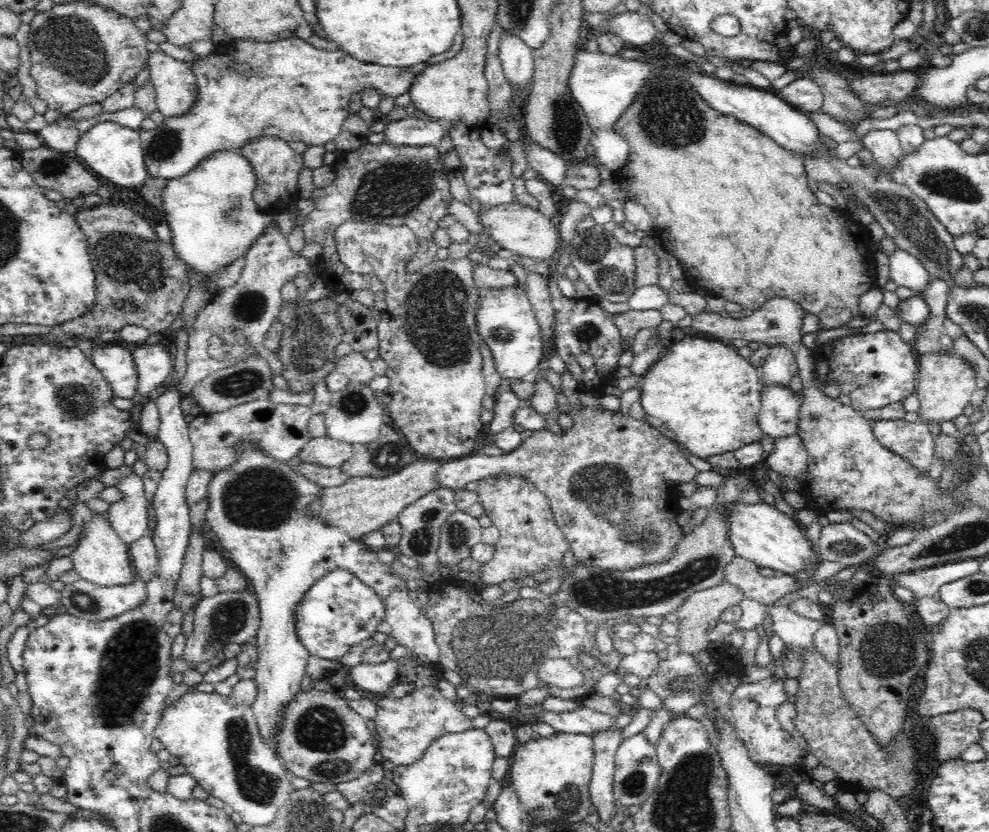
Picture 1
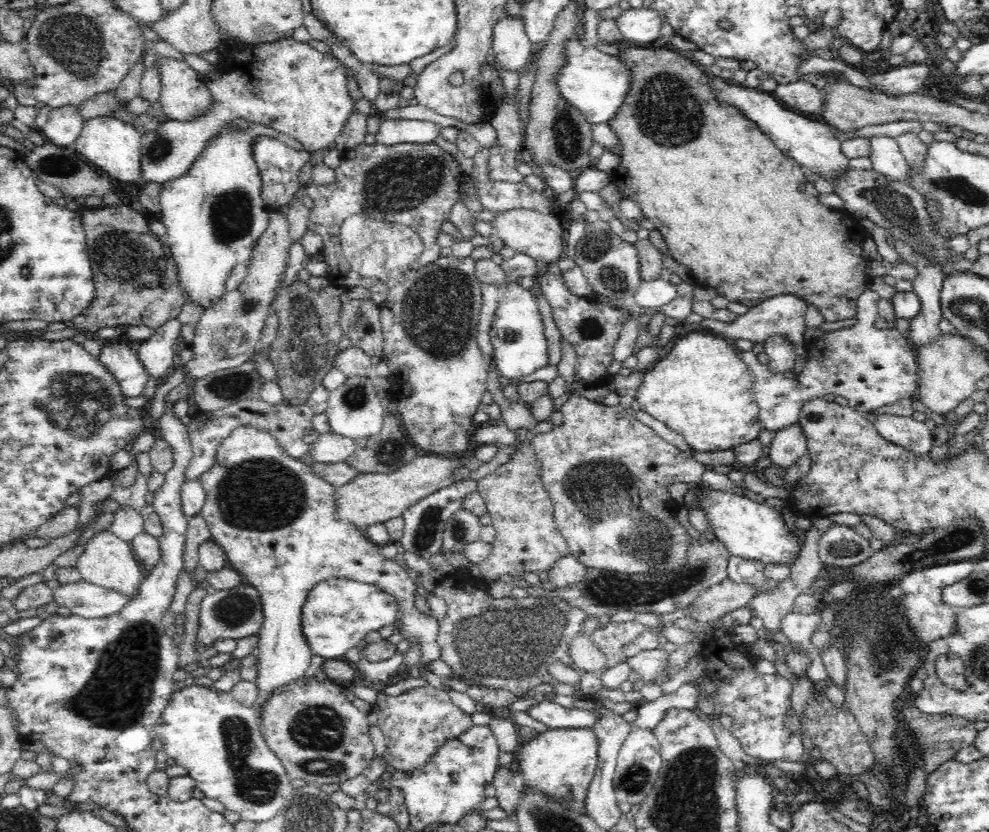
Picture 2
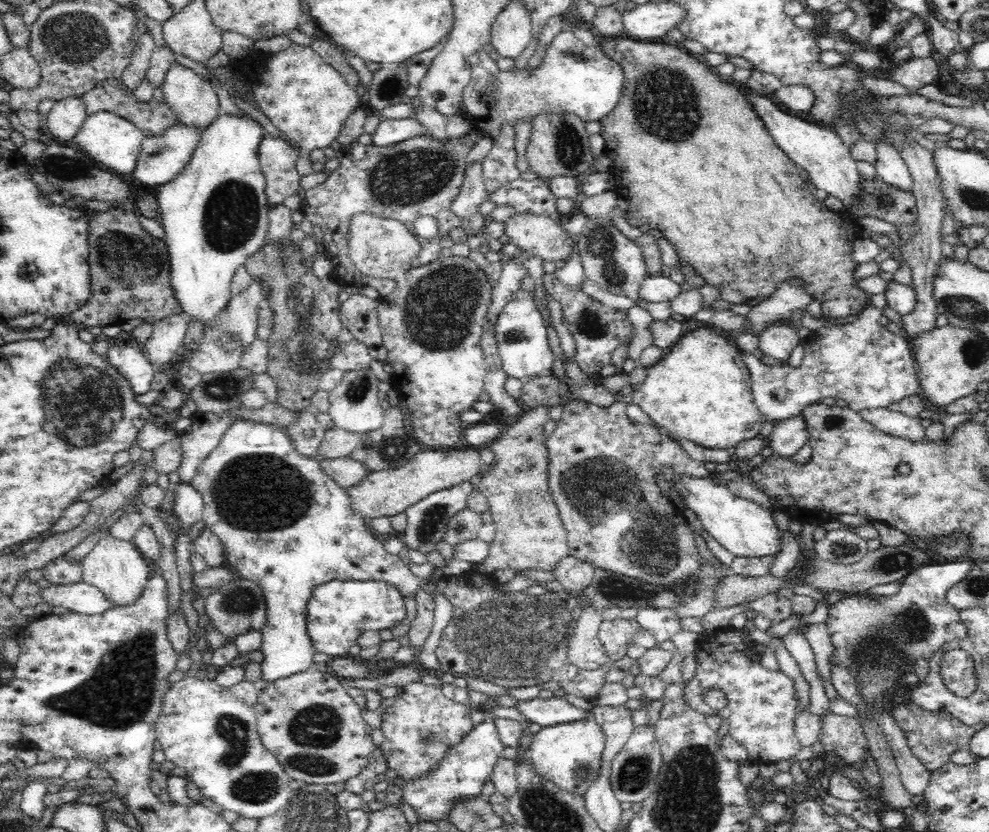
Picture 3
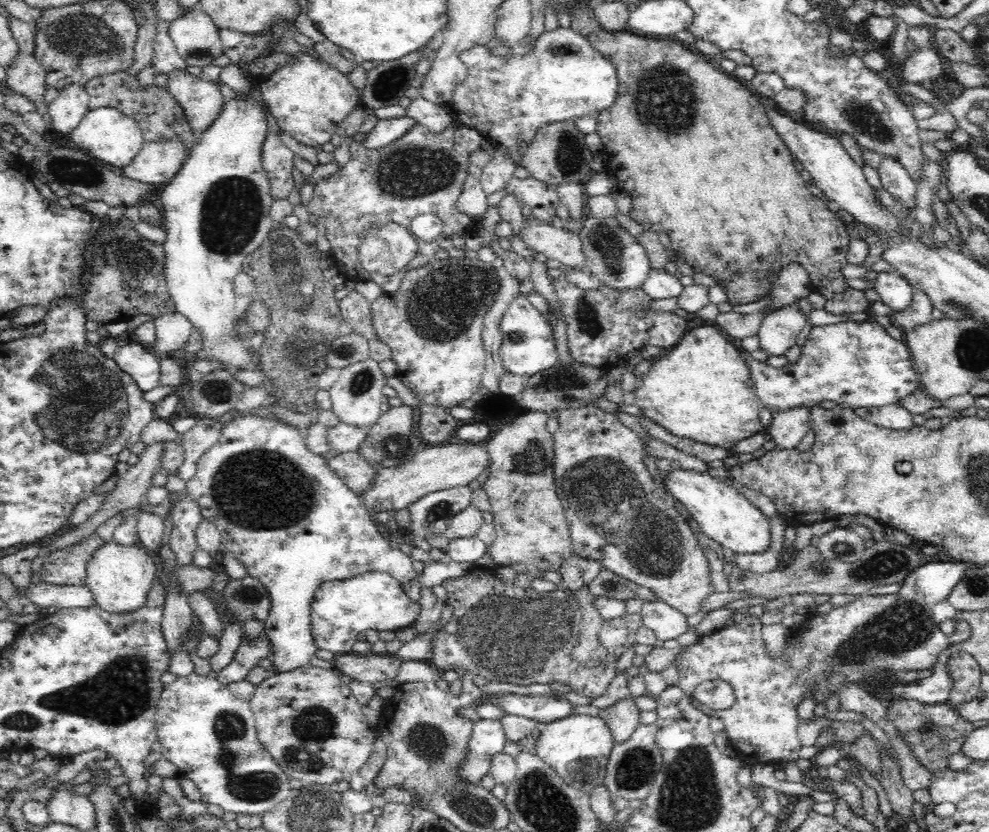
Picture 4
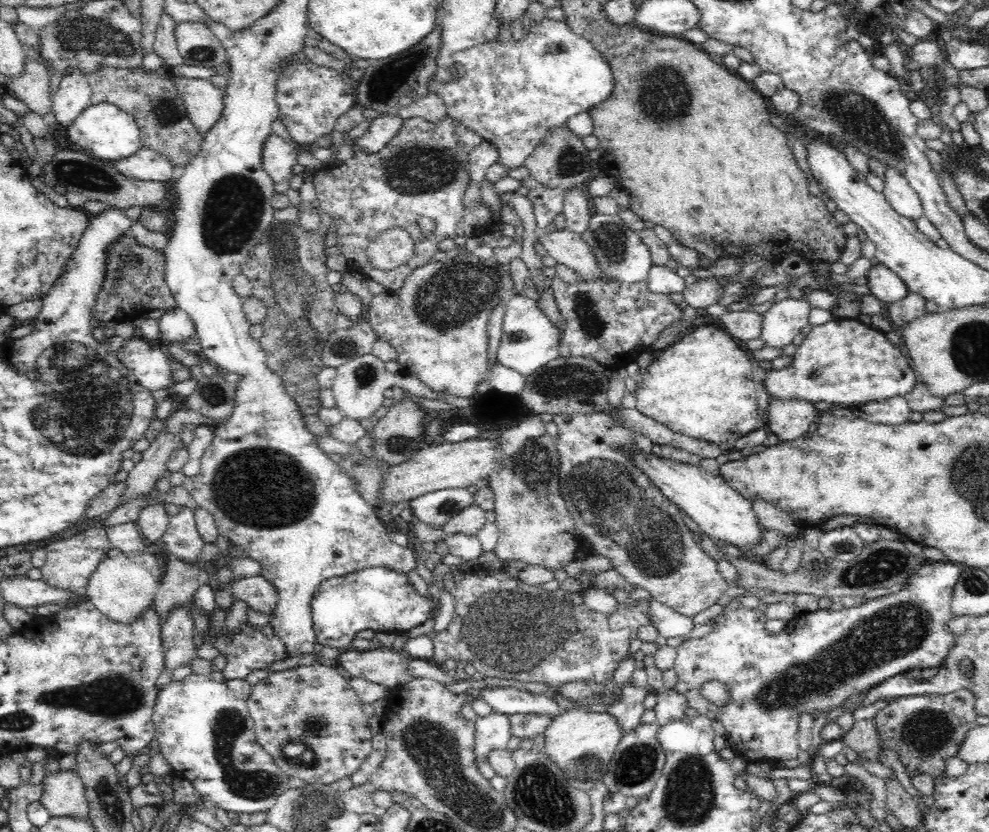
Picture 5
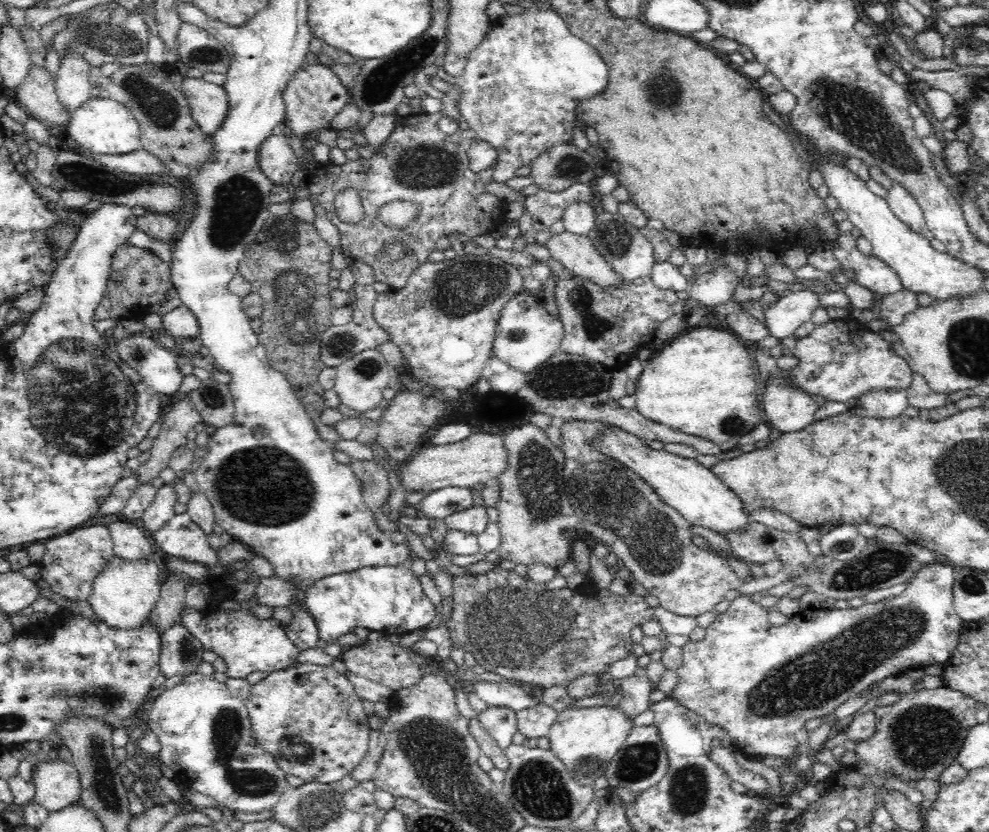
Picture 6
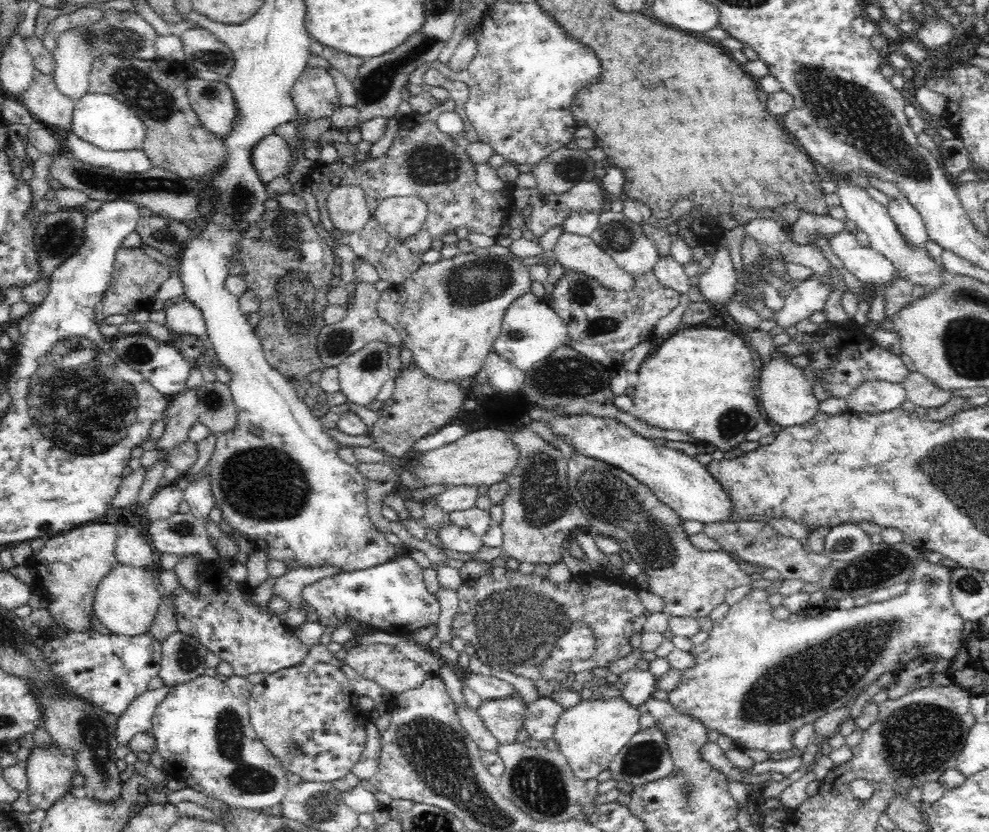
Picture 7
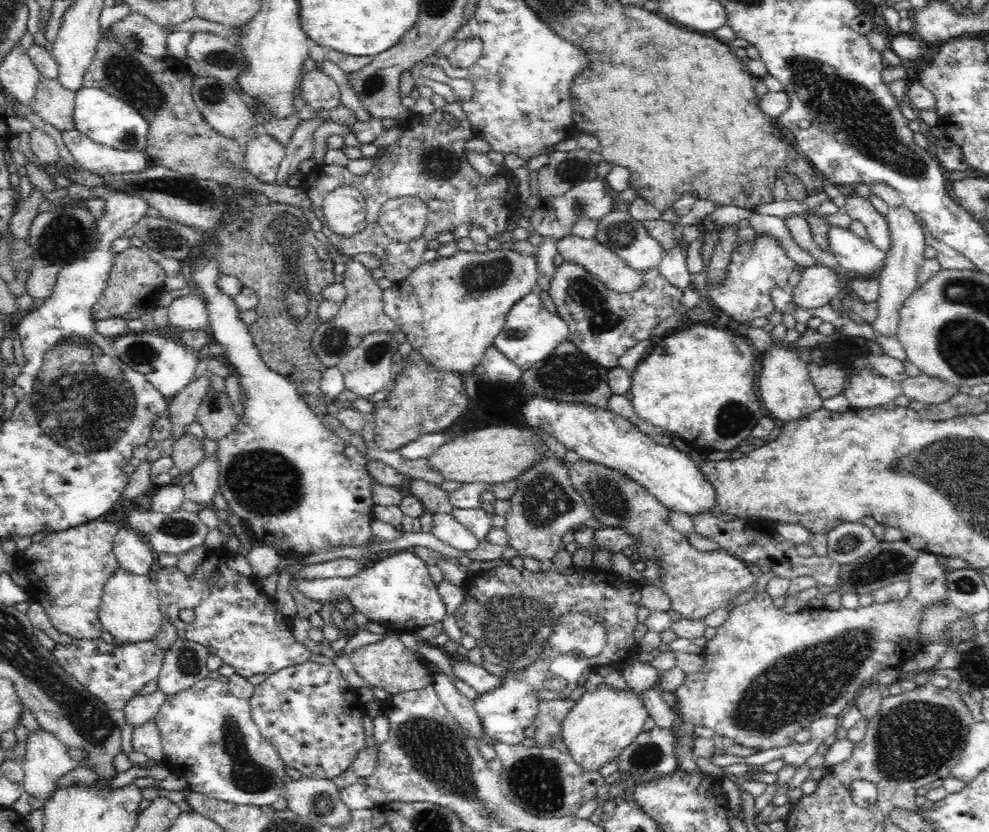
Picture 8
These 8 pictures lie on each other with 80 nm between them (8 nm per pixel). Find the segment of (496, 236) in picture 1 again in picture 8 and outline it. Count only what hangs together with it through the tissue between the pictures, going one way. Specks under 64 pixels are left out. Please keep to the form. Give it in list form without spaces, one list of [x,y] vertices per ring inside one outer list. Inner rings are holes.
[[[574,234],[563,235],[556,242],[558,252],[568,265],[582,266],[587,273],[598,278],[610,290],[630,294],[644,282],[645,274],[624,265],[595,238],[582,238]]]

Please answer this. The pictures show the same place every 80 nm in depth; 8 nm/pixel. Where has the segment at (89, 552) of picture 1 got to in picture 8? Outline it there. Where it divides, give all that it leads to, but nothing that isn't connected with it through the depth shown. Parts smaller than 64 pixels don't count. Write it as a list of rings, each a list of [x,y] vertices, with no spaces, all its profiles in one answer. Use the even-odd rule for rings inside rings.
[[[114,570],[103,586],[99,606],[99,623],[118,642],[136,643],[140,640],[153,641],[156,632],[162,625],[164,612],[158,596],[156,583],[151,574],[134,574],[132,571]]]

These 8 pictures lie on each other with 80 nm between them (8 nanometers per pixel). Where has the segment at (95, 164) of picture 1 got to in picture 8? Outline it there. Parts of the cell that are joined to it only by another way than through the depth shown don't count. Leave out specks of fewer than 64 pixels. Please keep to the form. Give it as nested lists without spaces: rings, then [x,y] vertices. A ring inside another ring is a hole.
[[[82,87],[75,92],[75,128],[94,143],[124,151],[141,151],[148,146],[149,126],[146,119],[128,102],[94,87]]]

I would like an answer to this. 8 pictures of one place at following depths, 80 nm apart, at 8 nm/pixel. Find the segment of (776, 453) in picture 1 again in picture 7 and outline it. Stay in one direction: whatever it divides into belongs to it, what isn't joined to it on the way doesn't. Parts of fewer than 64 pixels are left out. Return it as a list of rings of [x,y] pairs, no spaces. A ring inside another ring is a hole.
[[[773,353],[772,358],[763,364],[760,376],[760,404],[764,406],[764,414],[772,424],[780,424],[782,428],[807,423],[819,412],[820,401],[814,395],[812,386],[802,378],[802,368],[790,361],[790,358]]]

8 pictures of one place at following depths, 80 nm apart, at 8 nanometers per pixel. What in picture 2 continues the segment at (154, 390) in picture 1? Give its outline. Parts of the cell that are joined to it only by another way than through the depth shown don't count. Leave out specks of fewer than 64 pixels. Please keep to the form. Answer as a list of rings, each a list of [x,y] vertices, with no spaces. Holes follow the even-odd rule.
[[[177,318],[170,319],[160,329],[153,330],[151,337],[143,341],[136,350],[142,365],[148,371],[149,379],[160,379],[170,367],[175,366],[178,355],[174,352],[174,346],[181,332],[182,323]]]

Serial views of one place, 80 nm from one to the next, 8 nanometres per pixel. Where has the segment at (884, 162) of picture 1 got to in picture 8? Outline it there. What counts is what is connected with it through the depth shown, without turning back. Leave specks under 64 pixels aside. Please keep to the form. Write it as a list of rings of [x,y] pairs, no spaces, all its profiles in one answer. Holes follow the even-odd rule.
[[[904,206],[890,209],[887,215],[889,233],[892,235],[892,250],[885,253],[885,272],[879,277],[879,297],[876,318],[871,322],[873,329],[882,336],[897,336],[899,322],[899,310],[902,308],[905,298],[919,285],[917,274],[920,266],[927,260],[924,258],[924,249],[927,244],[921,229],[922,221],[912,211]]]

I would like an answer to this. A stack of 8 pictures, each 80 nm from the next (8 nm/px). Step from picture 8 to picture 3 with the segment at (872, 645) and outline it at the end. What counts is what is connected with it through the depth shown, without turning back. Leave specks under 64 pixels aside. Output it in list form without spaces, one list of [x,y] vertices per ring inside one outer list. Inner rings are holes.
[[[958,560],[939,565],[931,564],[915,568],[910,571],[900,581],[900,590],[897,594],[889,596],[866,597],[866,595],[845,595],[838,603],[830,606],[829,618],[826,626],[828,627],[828,636],[834,647],[834,654],[830,657],[832,665],[838,665],[846,669],[855,666],[858,658],[855,655],[863,654],[863,643],[874,643],[879,641],[888,641],[898,647],[902,658],[906,662],[915,662],[920,659],[930,661],[935,651],[938,651],[944,643],[951,641],[960,641],[966,638],[967,628],[959,618],[959,612],[954,607],[950,607],[946,601],[946,590],[951,586],[958,584],[972,568],[972,562],[969,560]],[[748,619],[742,630],[726,628],[701,637],[694,651],[698,666],[692,680],[684,684],[683,692],[685,700],[694,710],[727,720],[727,734],[746,749],[750,761],[780,764],[782,760],[794,760],[802,748],[795,736],[798,701],[792,678],[762,666],[762,654],[755,649],[757,643],[748,640],[747,636],[747,631],[756,628],[753,620]],[[712,688],[721,688],[728,697],[728,704],[722,710],[714,710],[701,702],[700,696]]]

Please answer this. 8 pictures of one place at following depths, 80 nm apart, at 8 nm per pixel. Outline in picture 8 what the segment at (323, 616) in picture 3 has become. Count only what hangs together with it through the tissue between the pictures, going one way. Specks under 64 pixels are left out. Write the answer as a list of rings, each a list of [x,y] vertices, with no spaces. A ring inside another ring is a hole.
[[[415,551],[387,554],[386,558],[376,561],[374,566],[346,577],[295,580],[298,592],[302,592],[306,598],[323,604],[327,601],[336,604],[344,596],[352,603],[354,610],[368,617],[369,621],[399,635],[418,632],[424,626],[443,622],[447,614],[446,604],[436,586],[430,577],[428,562],[418,557]]]

